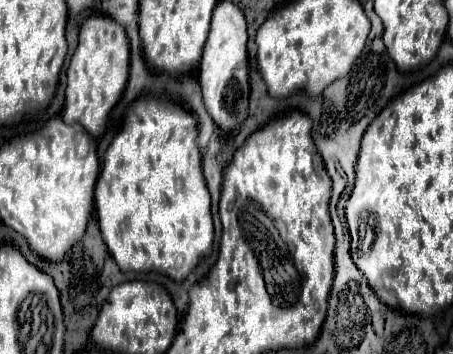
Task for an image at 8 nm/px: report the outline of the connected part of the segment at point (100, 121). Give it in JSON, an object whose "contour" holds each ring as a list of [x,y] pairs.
{"contour":[[[90,16],[82,22],[78,34],[78,48],[66,70],[66,104],[62,110],[62,120],[66,124],[82,124],[92,136],[102,136],[106,132],[106,122],[112,106],[120,100],[126,80],[128,80],[130,44],[126,32],[114,16]]]}

